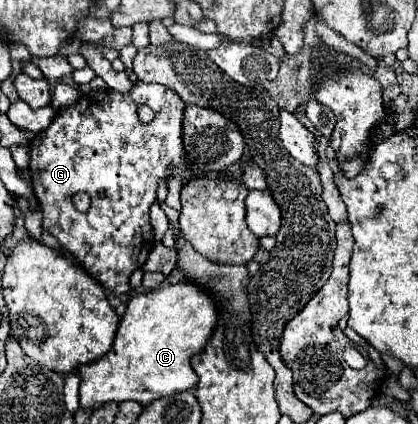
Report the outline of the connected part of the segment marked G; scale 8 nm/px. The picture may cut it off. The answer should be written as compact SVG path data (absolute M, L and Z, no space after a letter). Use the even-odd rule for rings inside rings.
M136 82L130 92L120 94L110 88L92 90L82 94L80 100L64 110L58 110L48 130L38 132L30 142L30 182L38 204L42 208L42 226L62 242L66 250L70 250L76 260L94 276L106 290L114 294L130 292L130 274L144 266L152 246L154 232L150 226L148 208L156 202L156 184L160 180L168 180L170 176L178 176L182 186L194 178L200 178L190 166L186 166L186 152L182 142L182 118L186 104L180 96L162 84ZM150 106L154 110L154 120L142 124L138 120L138 108ZM84 190L90 198L90 210L78 212L72 204L72 196Z

